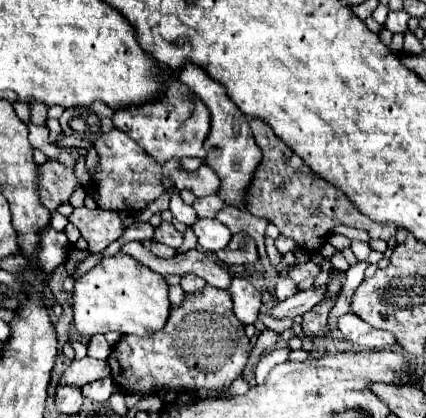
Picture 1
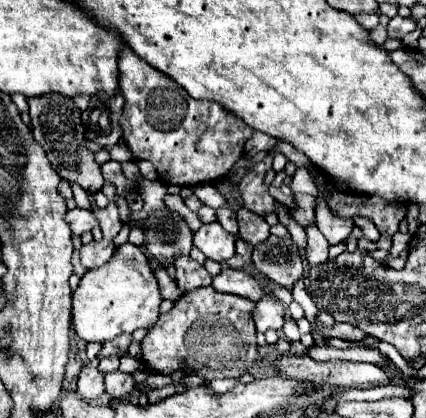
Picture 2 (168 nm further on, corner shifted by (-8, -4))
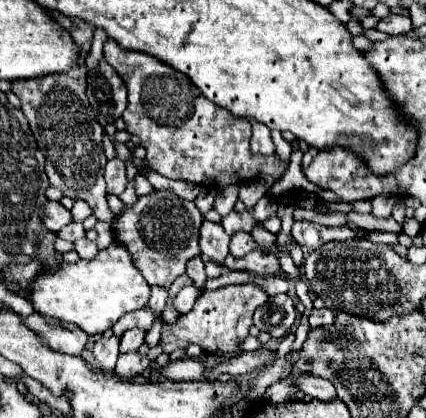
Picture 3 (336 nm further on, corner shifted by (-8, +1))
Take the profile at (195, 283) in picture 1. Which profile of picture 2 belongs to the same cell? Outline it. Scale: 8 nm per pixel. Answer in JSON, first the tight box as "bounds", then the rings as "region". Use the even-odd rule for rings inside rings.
{"bounds":[174,256,212,292],"region":[[[176,256],[174,268],[176,268],[178,288],[182,292],[188,292],[200,286],[208,286],[212,282],[212,276],[208,274],[208,270],[196,260],[192,260],[190,256]]]}

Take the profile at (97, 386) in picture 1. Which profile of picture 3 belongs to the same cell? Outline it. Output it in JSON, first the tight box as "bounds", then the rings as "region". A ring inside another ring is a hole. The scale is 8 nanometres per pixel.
{"bounds":[116,351,150,379],"region":[[[130,351],[130,353],[122,353],[118,357],[118,365],[116,365],[116,375],[122,379],[132,379],[136,375],[142,375],[146,367],[150,367],[150,359],[148,355],[140,355],[138,351]]]}

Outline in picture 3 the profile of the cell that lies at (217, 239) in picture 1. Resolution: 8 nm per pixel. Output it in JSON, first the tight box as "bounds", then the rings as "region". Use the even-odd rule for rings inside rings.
{"bounds":[200,219,230,263],"region":[[[204,219],[202,227],[200,227],[200,251],[202,251],[202,255],[206,255],[208,259],[212,259],[216,263],[222,263],[228,255],[228,241],[230,241],[230,237],[222,229],[222,225]]]}

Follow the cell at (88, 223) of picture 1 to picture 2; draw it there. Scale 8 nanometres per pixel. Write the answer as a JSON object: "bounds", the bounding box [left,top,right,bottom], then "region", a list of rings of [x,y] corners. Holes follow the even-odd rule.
{"bounds":[66,208,98,234],"region":[[[76,208],[76,210],[68,210],[66,214],[66,220],[70,222],[70,228],[74,234],[84,234],[84,232],[90,232],[94,226],[98,226],[98,220],[94,216],[92,210],[82,210],[82,208]]]}

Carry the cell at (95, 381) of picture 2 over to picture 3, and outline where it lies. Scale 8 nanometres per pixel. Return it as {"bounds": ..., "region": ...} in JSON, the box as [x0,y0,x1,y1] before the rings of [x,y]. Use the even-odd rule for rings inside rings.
{"bounds":[94,337,120,373],"region":[[[102,337],[94,345],[94,359],[98,361],[98,367],[106,373],[112,373],[116,367],[116,359],[120,355],[120,337]]]}

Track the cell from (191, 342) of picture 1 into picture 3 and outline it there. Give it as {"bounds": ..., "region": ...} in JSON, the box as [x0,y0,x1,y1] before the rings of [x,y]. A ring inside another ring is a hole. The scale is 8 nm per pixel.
{"bounds":[160,285,268,353],"region":[[[228,285],[216,291],[202,291],[198,297],[194,309],[188,315],[180,315],[180,319],[174,325],[164,325],[160,345],[166,353],[172,353],[174,349],[188,347],[188,343],[198,343],[204,349],[204,327],[234,327],[234,337],[248,335],[248,327],[252,325],[252,313],[258,305],[268,301],[268,295],[262,287],[256,285]]]}

